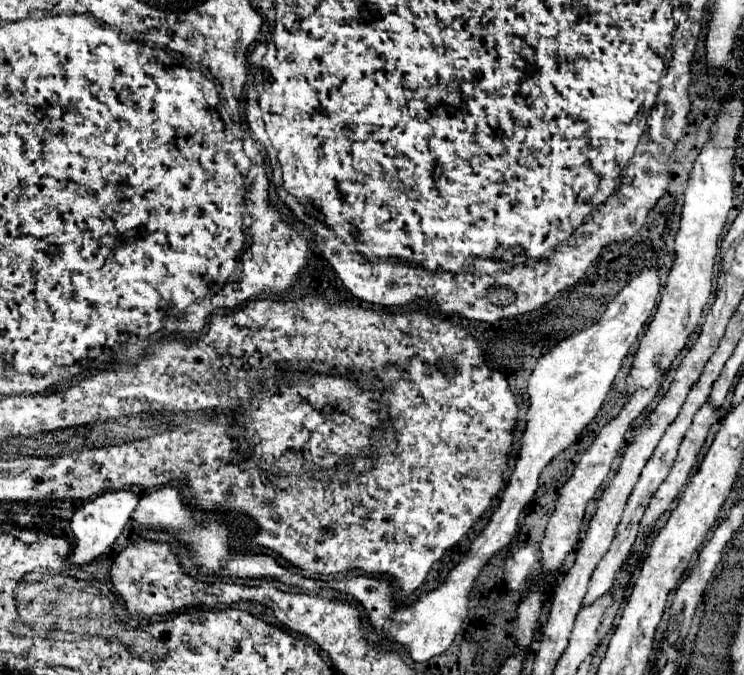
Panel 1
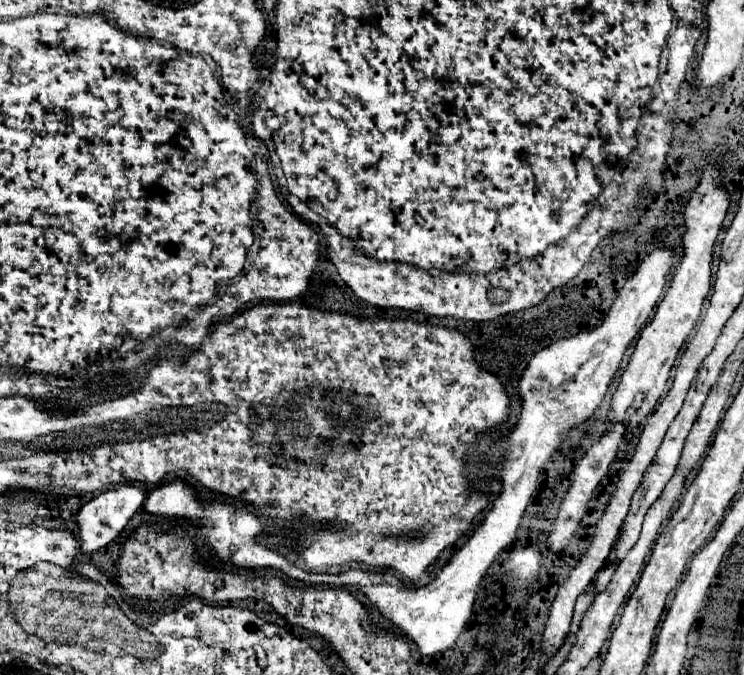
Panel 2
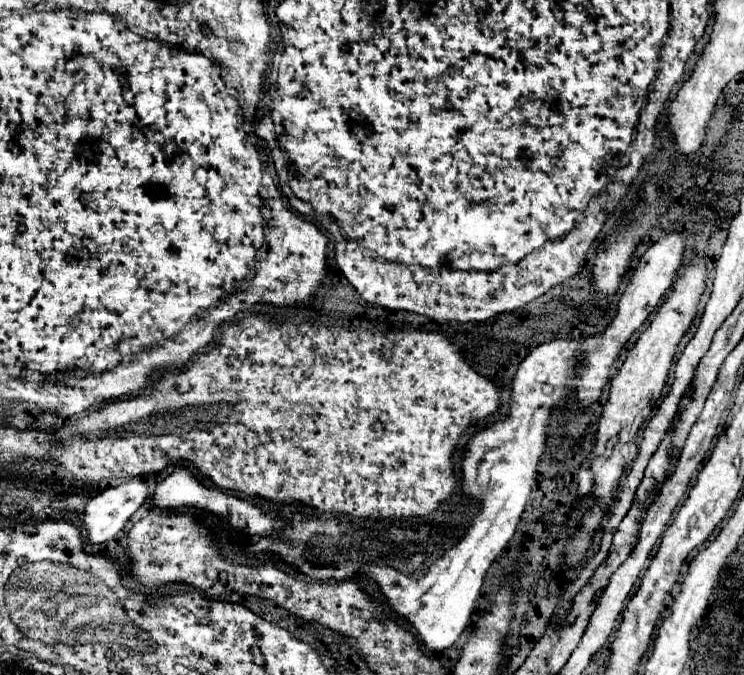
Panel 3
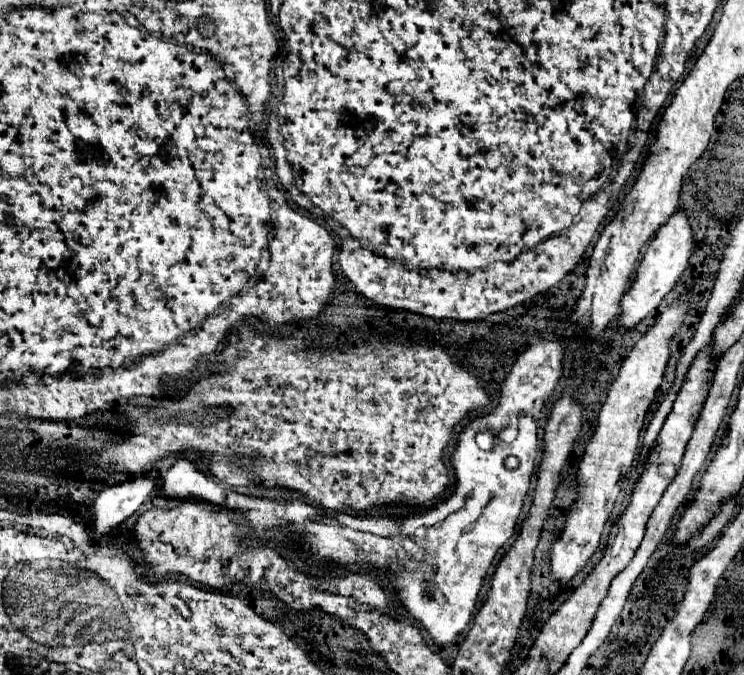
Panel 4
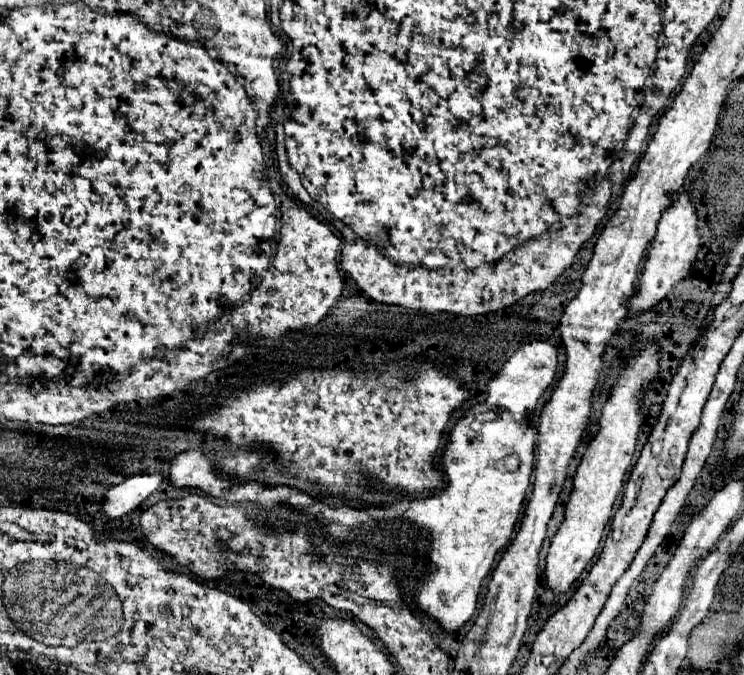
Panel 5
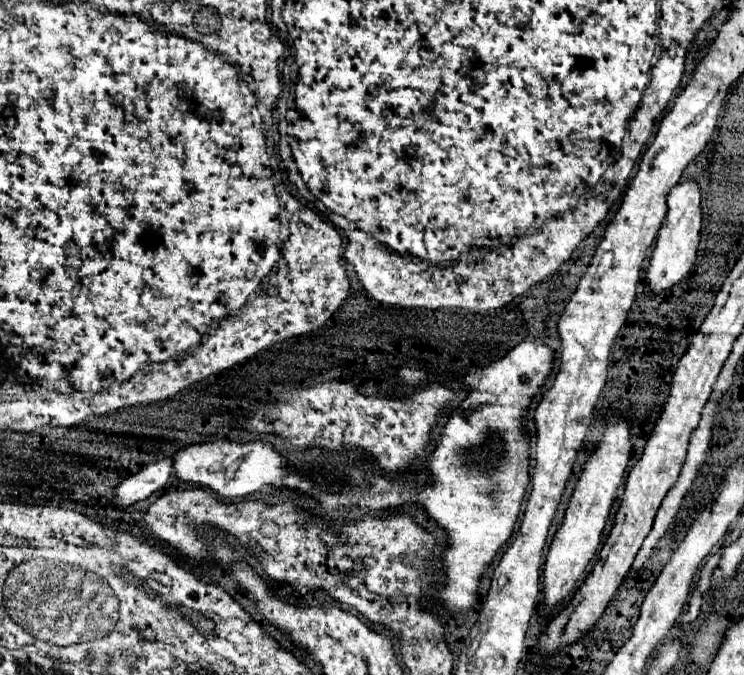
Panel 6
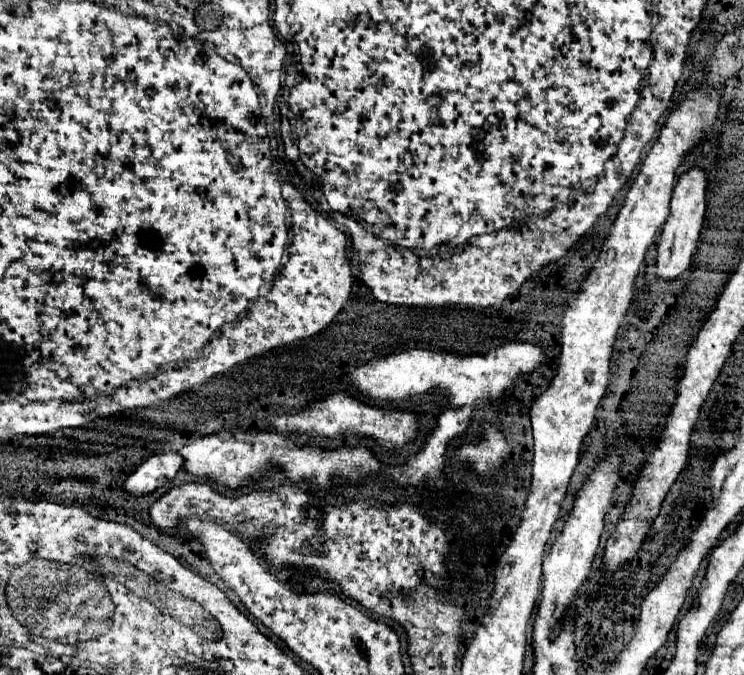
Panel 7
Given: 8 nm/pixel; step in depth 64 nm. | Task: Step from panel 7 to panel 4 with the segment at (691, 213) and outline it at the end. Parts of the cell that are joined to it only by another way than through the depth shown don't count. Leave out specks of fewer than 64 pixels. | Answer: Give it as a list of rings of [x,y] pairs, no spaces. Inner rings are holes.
[[[678,208],[666,220],[666,224],[660,226],[658,234],[650,242],[642,262],[636,268],[634,284],[620,302],[620,306],[622,306],[622,316],[618,320],[620,328],[634,328],[642,318],[646,318],[650,312],[654,312],[658,308],[658,304],[664,300],[664,296],[674,288],[674,284],[686,272],[690,256],[694,254],[694,248],[696,248],[696,242],[694,242],[694,234],[692,234],[692,228],[688,222],[688,214],[684,208]]]

